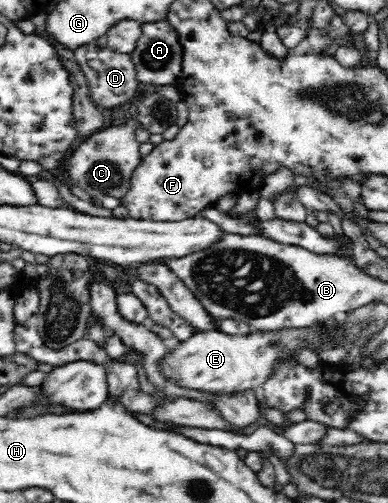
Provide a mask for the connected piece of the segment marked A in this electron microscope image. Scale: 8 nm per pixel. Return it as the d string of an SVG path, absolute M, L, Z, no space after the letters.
M166 19L142 25L142 33L136 49L131 53L136 67L137 79L140 82L157 86L176 84L181 77L182 61L184 59L184 47L180 43L180 35Z

